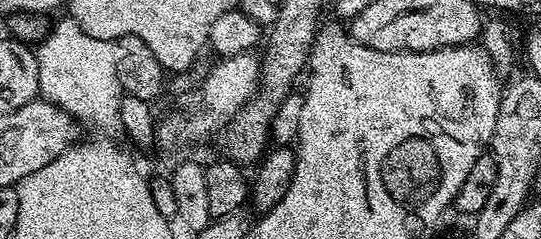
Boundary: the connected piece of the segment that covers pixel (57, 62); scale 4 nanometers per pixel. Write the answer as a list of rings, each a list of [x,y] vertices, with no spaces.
[[[70,17],[52,26],[34,48],[39,74],[39,95],[61,108],[72,120],[88,123],[95,131],[119,127],[119,106],[124,90],[117,77],[117,53],[110,39],[89,37]]]

